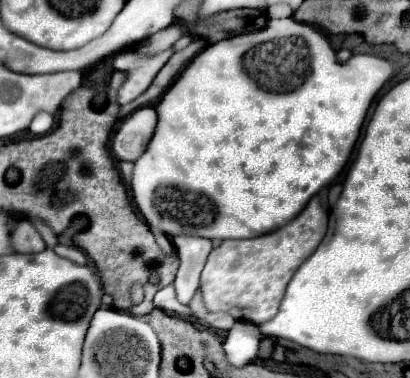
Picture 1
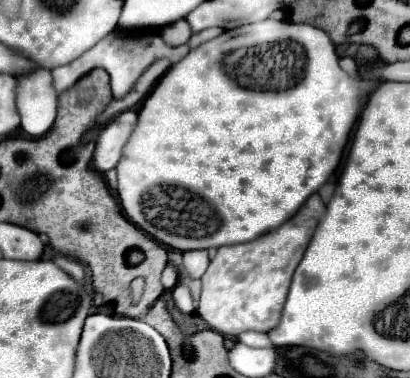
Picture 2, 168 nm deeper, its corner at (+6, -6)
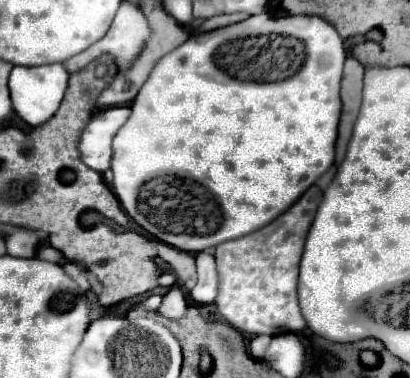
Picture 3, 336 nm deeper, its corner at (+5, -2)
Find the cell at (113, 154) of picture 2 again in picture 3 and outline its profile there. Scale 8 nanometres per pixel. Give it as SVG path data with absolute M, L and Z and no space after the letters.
M111 107L107 111L99 111L91 115L79 137L79 153L81 161L93 171L107 171L111 163L111 141L119 127L129 117L129 107Z

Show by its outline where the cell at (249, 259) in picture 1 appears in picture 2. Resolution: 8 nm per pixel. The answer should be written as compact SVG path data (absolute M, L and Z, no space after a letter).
M312 195L304 207L282 227L242 245L220 247L202 275L198 315L218 333L236 337L242 331L270 331L278 325L288 295L290 279L298 267L326 207L320 195Z

